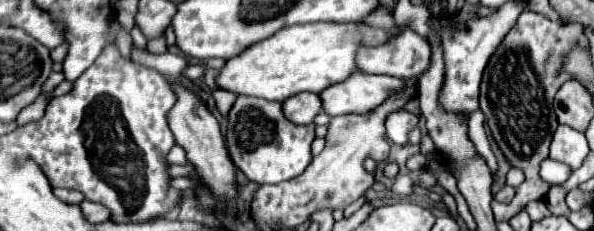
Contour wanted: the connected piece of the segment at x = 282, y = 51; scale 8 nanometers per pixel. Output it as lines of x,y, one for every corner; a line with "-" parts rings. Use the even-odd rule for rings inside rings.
362,21
352,23
308,23
292,25
280,29
270,39
264,39
244,53
226,61
218,75
218,85
232,93
262,97
268,101
284,101
296,93
312,91
322,93
328,85
336,85
350,77
350,73
360,71
356,65
356,55
360,47
376,47
388,43
402,27
390,31
376,29

